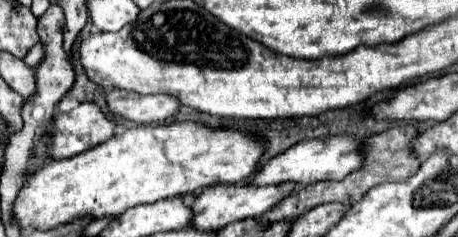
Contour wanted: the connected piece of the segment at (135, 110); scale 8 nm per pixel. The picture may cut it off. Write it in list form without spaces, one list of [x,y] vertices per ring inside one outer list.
[[[115,88],[107,92],[107,102],[109,102],[111,112],[125,116],[137,124],[163,122],[181,110],[179,100],[171,98],[169,94],[143,96],[143,94],[115,90]]]

